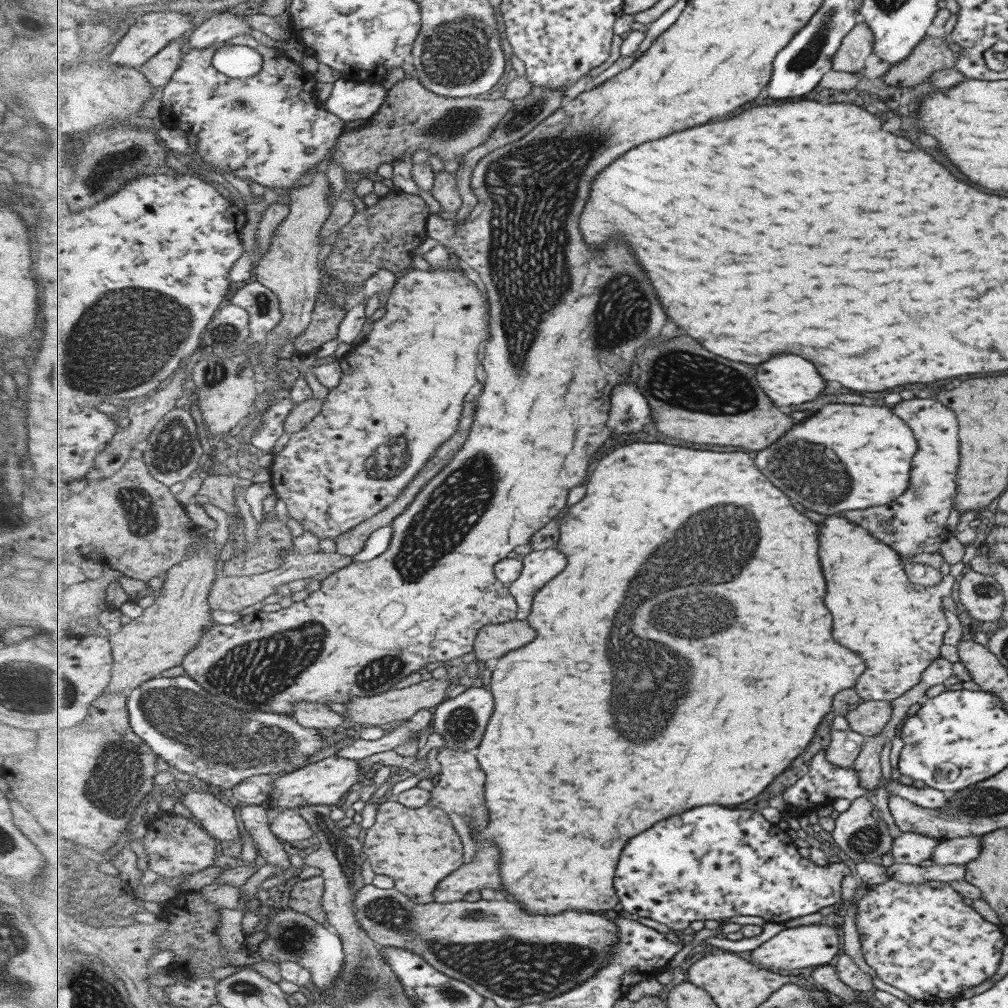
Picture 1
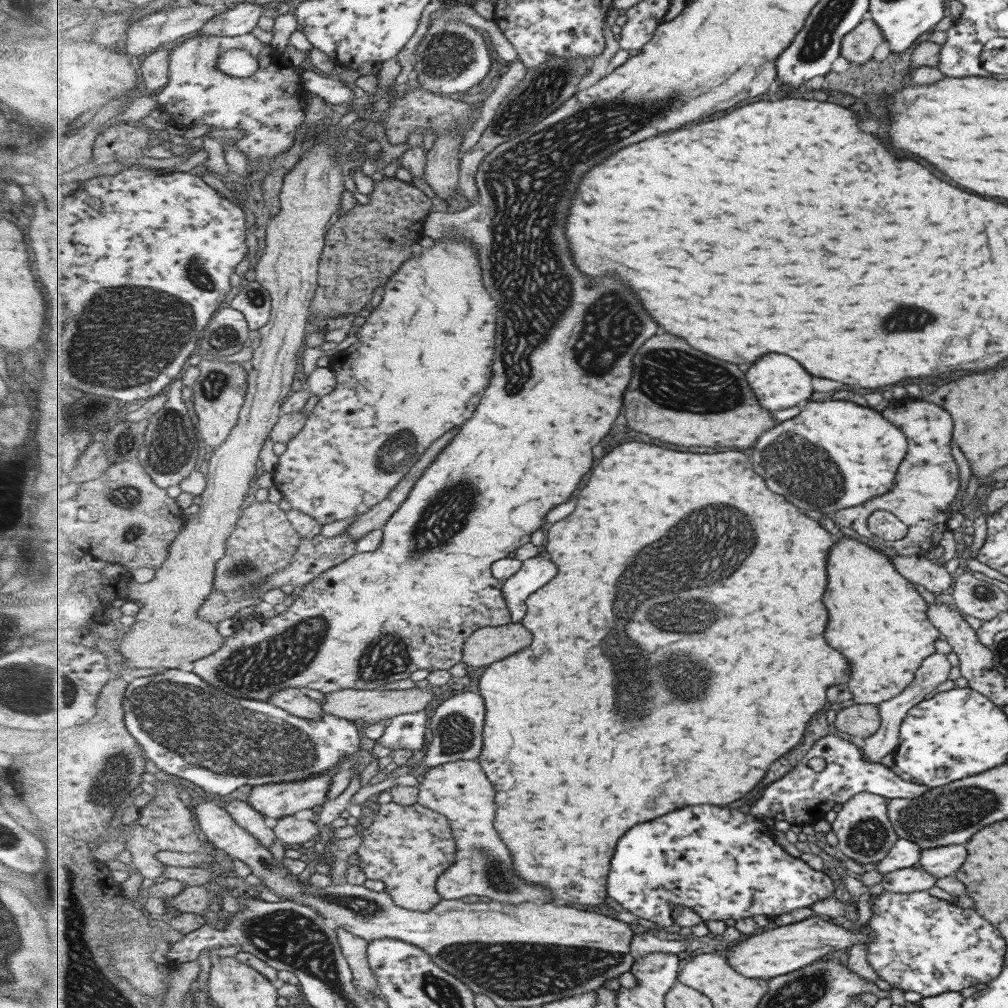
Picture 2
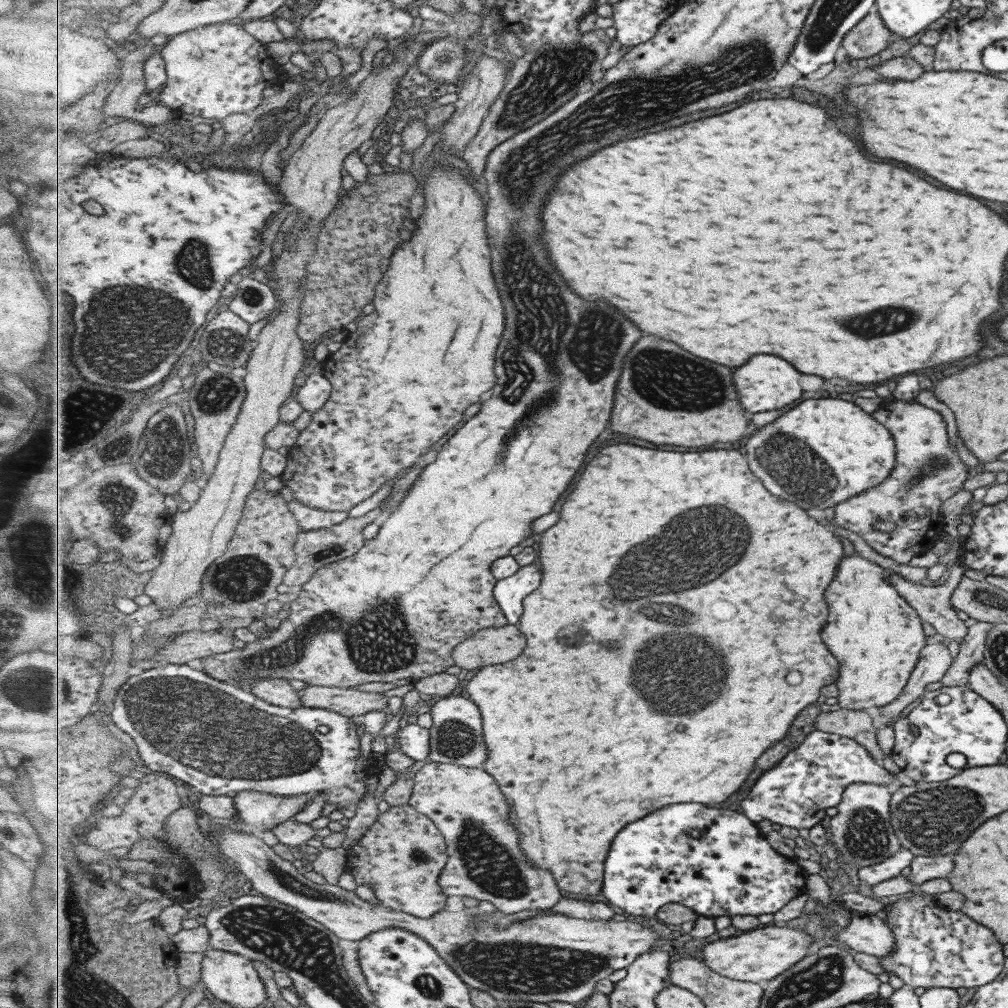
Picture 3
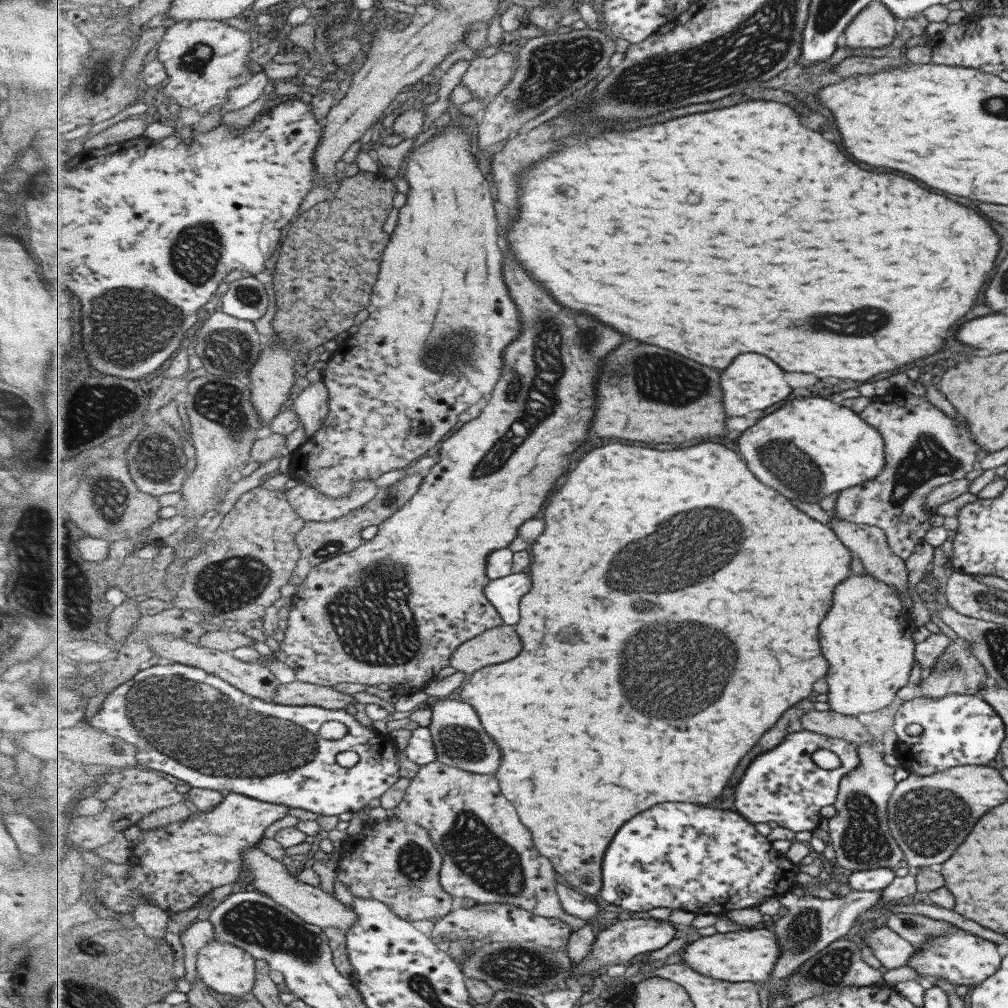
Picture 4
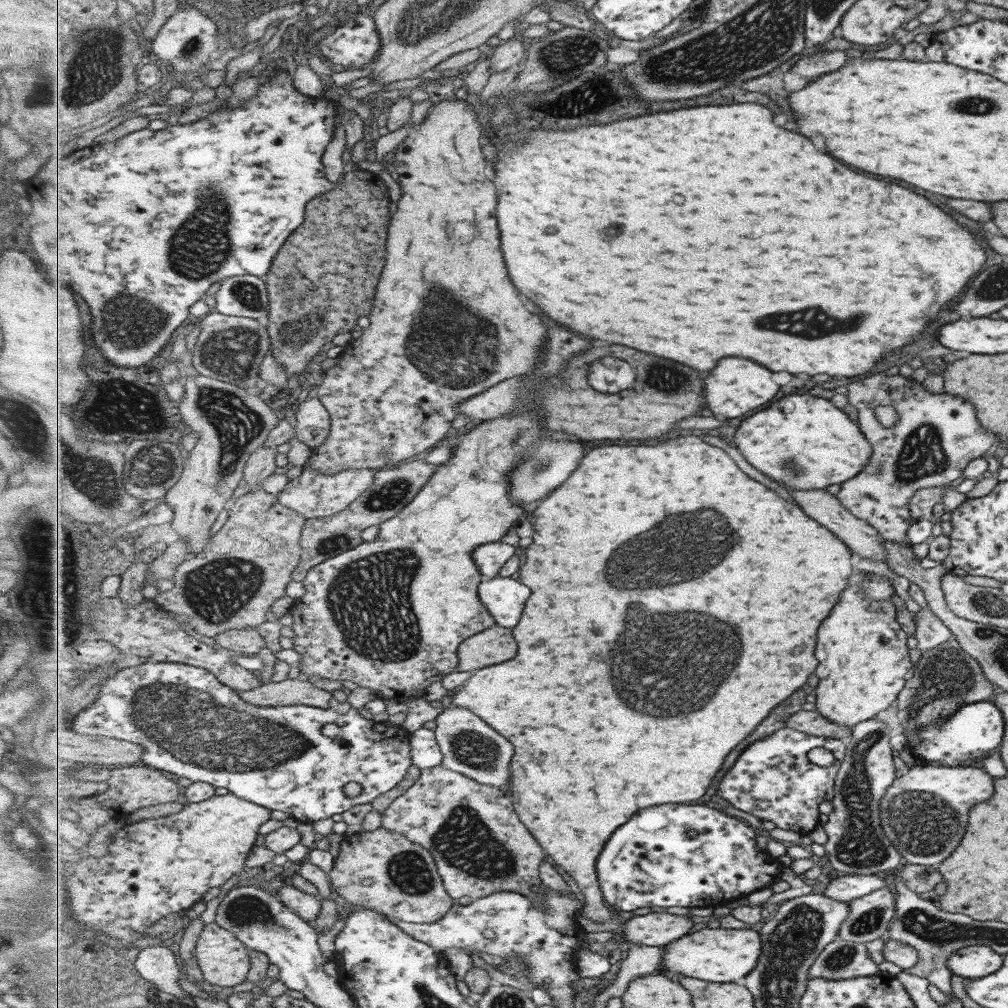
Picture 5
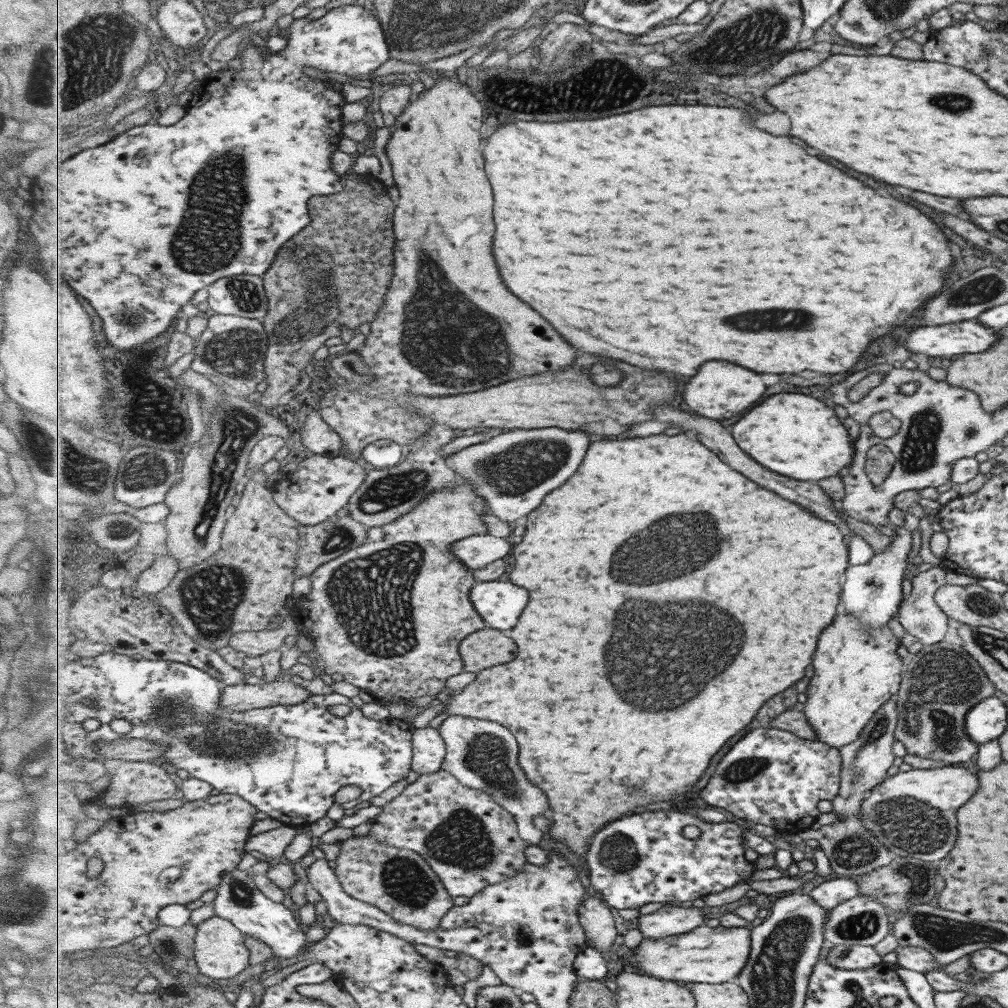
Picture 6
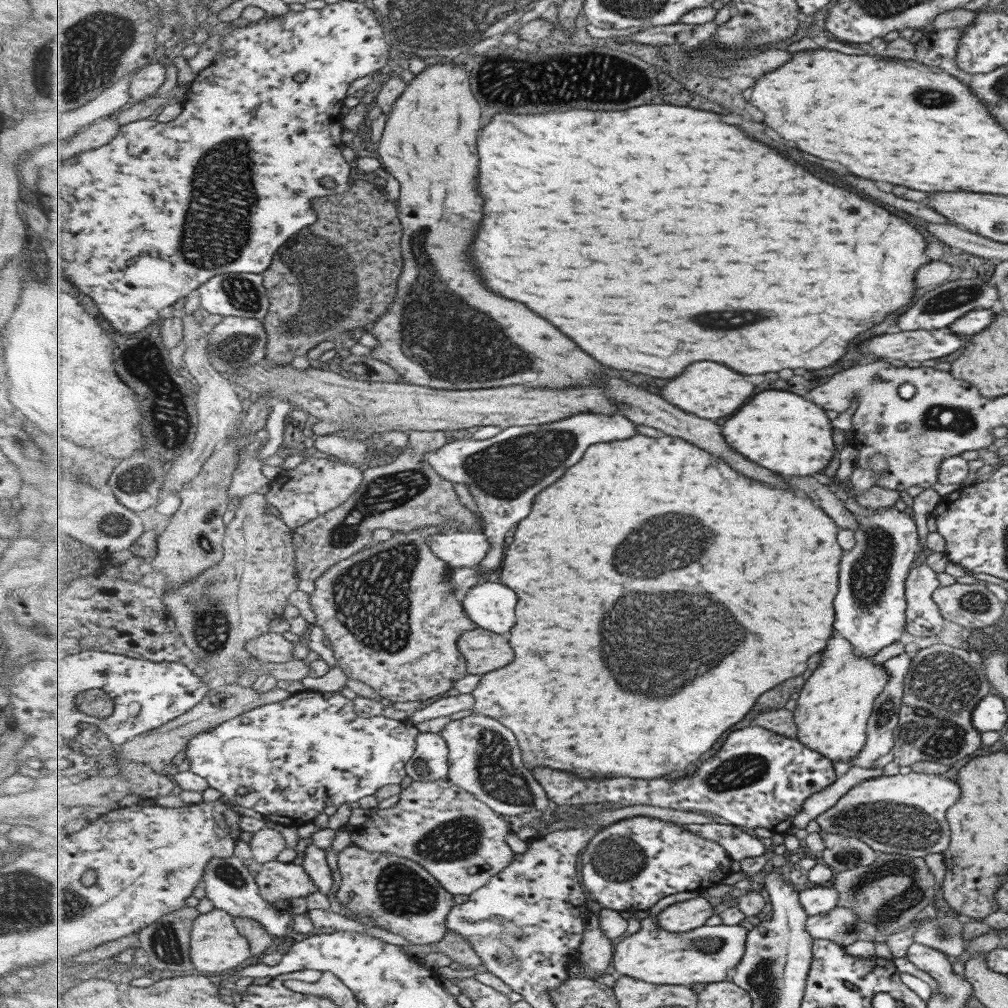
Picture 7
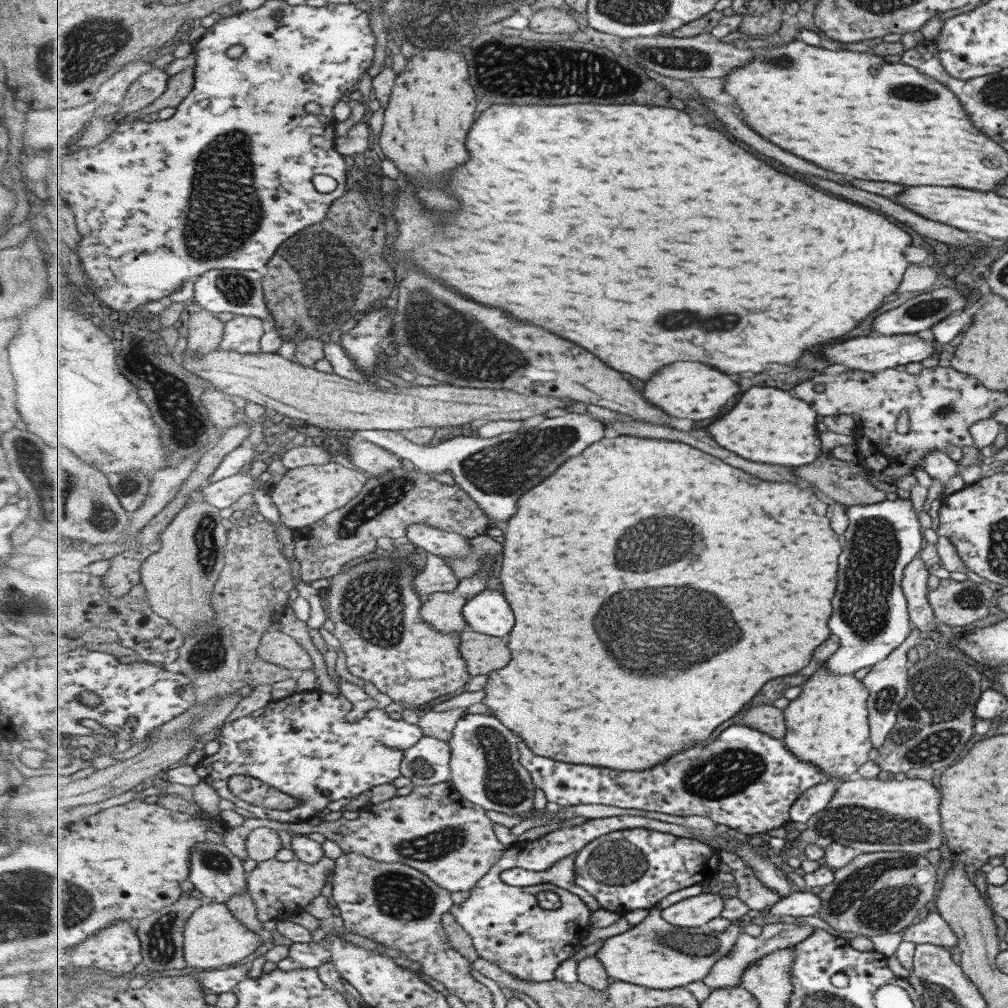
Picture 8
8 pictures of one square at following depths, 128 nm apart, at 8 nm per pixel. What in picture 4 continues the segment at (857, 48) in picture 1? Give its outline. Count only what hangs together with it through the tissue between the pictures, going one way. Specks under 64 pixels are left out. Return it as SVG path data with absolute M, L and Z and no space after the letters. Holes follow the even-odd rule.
M871 2L842 33L842 44L847 48L881 48L888 46L896 35L894 16L881 4Z

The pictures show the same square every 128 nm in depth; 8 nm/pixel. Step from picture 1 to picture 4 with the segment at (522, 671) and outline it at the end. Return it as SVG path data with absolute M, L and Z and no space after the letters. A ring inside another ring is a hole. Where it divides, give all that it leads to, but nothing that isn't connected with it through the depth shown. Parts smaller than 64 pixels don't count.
M701 442L689 448L693 450L661 452L641 446L609 444L593 450L577 464L577 468L569 474L569 484L565 482L565 486L557 490L555 496L549 500L545 512L547 530L537 538L533 546L535 558L531 564L533 570L531 574L535 576L535 588L523 598L523 620L516 626L519 628L519 636L523 636L525 642L523 652L515 660L509 660L507 664L494 664L472 673L471 678L460 691L461 699L474 705L489 736L499 744L503 752L503 760L501 760L503 766L500 766L495 776L499 780L503 794L519 808L519 816L523 824L531 828L535 836L535 846L543 856L547 856L552 861L563 881L575 890L581 889L586 896L592 898L599 897L602 891L602 864L607 849L614 836L627 822L659 804L710 805L715 802L731 784L735 768L751 752L751 746L755 746L765 736L765 732L769 732L769 728L773 728L781 720L781 716L789 708L793 708L803 698L809 698L813 694L813 686L815 686L813 682L821 680L827 674L827 660L821 656L817 644L817 626L831 606L833 586L837 586L841 580L849 576L849 550L831 527L815 522L809 514L799 510L790 498L785 498L771 486L765 486L747 468L747 461L741 460L741 456L735 450L713 442ZM575 622L583 622L583 626L587 626L585 632L591 632L591 642L585 642L591 644L591 648L589 646L585 648L587 652L585 656L581 654L583 648L579 650L579 656L563 654L565 642L561 632L563 628L569 628ZM653 642L663 642L663 648L651 648ZM675 714L679 716L695 714L695 716L681 718L683 724L675 724L675 720L665 720L665 718L675 718Z

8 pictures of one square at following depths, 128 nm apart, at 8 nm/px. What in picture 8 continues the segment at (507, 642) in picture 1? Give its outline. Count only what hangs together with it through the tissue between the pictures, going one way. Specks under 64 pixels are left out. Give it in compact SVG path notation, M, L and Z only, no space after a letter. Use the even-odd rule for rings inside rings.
M463 630L460 648L472 676L501 670L511 662L511 650L503 638L495 638L475 630Z

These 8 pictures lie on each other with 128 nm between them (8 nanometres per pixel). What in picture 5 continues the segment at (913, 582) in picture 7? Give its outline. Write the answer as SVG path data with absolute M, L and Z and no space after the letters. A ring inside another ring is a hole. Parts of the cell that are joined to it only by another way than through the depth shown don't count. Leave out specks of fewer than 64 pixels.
M919 606L917 612L909 612L915 624L914 637L917 650L925 651L953 638L951 631L941 624L941 620L929 608Z

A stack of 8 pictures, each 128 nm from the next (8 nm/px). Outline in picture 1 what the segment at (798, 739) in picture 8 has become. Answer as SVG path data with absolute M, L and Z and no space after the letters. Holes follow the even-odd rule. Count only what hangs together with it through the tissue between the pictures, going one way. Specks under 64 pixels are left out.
M826 515L819 524L819 560L823 560L823 572L827 572L827 594L823 602L833 616L833 640L845 648L855 648L867 660L864 664L867 670L859 676L853 690L864 701L889 701L903 695L919 682L929 663L940 657L939 646L947 630L942 599L951 594L953 576L949 573L942 576L935 586L913 584L905 576L903 561L893 548L871 536L861 525L839 515Z

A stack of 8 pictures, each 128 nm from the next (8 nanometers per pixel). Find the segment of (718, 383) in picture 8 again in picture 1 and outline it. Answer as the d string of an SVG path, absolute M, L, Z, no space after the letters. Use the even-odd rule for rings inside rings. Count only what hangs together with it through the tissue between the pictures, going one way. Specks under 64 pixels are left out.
M775 356L757 372L759 384L778 407L811 402L825 388L815 364L801 356Z

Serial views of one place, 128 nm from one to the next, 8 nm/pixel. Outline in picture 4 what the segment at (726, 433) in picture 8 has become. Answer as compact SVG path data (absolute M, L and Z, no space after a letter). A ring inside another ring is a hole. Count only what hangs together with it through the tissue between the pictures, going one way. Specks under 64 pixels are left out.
M825 398L793 400L739 438L738 450L759 480L791 500L809 504L876 478L885 464L883 437L877 430L865 424L853 410Z

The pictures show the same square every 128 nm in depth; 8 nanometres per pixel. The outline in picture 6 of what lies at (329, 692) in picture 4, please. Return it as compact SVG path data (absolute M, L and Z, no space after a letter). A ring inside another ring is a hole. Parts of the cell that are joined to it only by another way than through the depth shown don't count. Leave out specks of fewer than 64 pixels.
M291 681L226 685L221 692L221 709L248 711L275 705L301 704L309 696L312 695L307 688Z

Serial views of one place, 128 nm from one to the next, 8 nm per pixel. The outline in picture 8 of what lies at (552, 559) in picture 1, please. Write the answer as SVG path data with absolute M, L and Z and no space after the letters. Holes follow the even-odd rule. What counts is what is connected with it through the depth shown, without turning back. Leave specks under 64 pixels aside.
M487 589L467 600L463 607L469 629L489 635L507 636L515 626L515 612L505 594Z

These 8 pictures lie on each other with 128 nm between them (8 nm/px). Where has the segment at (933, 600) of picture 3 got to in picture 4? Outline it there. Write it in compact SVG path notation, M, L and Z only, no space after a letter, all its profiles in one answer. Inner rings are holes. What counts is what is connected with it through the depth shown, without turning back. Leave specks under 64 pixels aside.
M829 512L829 516L827 526L833 528L833 532L840 538L843 545L847 545L851 552L855 552L856 557L863 565L864 571L877 578L879 582L895 588L897 592L901 592L903 598L909 598L909 593L907 593L909 592L907 589L907 570L903 565L903 561L889 550L887 543L885 543L883 531L875 526L853 524L853 522L839 520L833 512Z

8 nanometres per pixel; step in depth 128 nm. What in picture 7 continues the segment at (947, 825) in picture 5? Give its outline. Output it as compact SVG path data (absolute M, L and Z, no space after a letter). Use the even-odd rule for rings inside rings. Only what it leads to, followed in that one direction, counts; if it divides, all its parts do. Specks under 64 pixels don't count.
M895 774L895 776L879 776L853 786L840 796L837 803L826 812L819 814L815 822L819 833L839 833L847 837L855 837L875 849L878 853L899 854L923 858L927 854L942 853L949 844L949 826L945 821L946 811L961 796L961 788L953 778L945 774Z

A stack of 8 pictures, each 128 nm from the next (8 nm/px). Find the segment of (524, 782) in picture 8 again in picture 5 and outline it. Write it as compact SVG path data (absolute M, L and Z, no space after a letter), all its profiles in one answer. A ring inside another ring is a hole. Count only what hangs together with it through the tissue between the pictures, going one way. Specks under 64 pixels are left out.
M451 705L445 707L436 722L436 740L444 755L443 766L462 773L488 786L495 786L509 795L509 766L515 754L511 742L507 742L499 732L495 732L486 720L477 716L471 709Z

